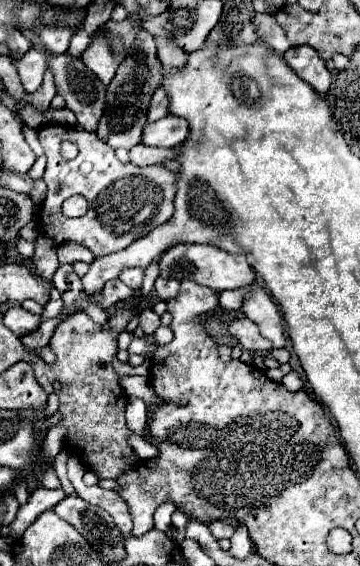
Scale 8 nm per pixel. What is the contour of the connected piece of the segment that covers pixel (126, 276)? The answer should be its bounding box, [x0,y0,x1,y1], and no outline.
[119,269,143,289]

